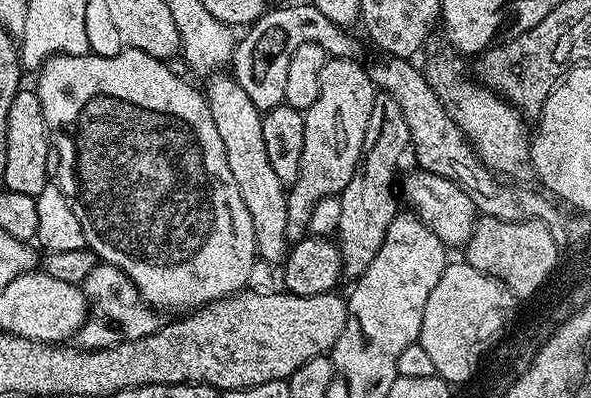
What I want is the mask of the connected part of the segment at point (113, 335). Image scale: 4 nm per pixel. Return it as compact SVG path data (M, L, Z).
M99 261L95 269L87 273L80 288L89 303L89 316L77 331L75 339L84 350L98 351L127 341L139 341L139 337L147 337L157 331L158 312L146 303L137 286L127 277L127 273L123 273L115 265Z

